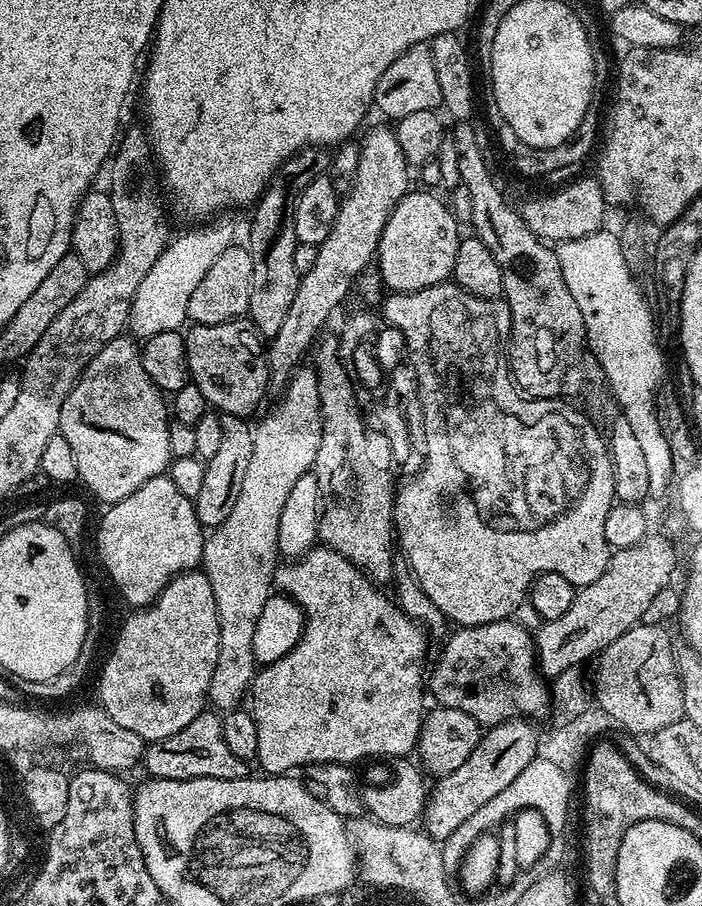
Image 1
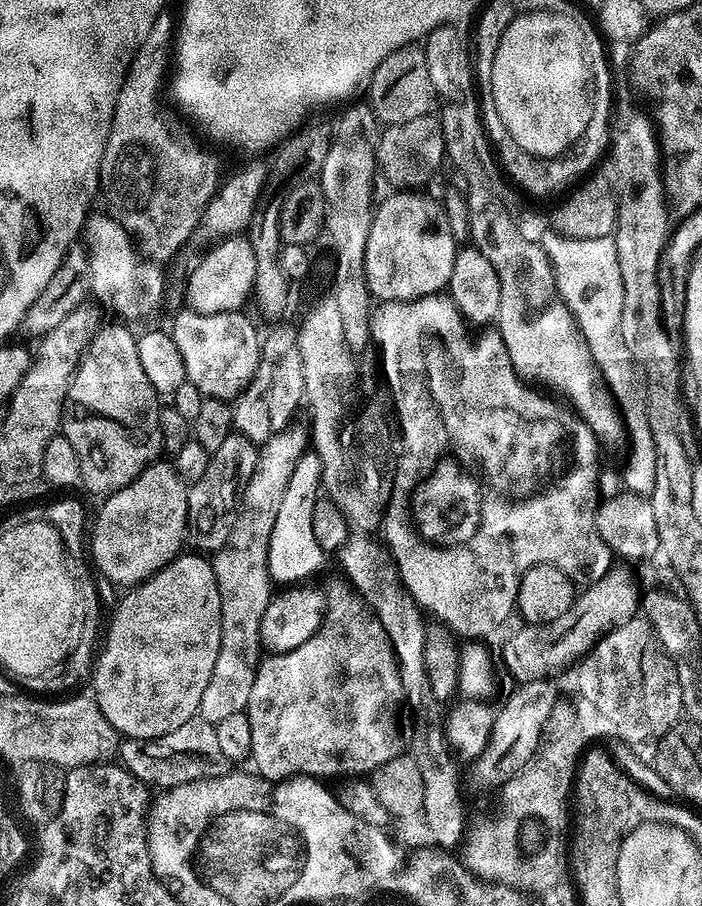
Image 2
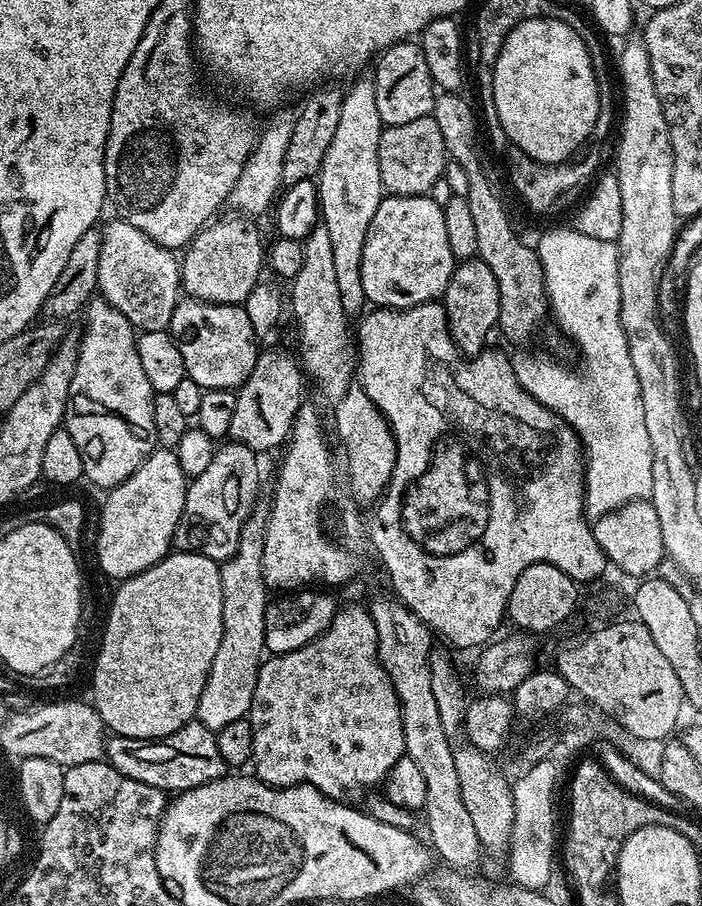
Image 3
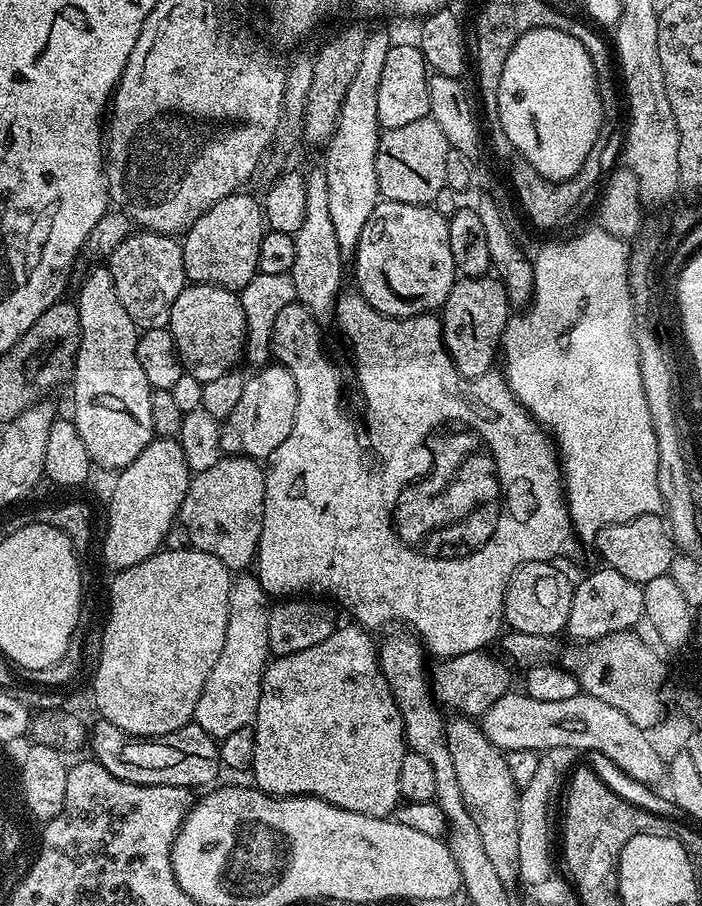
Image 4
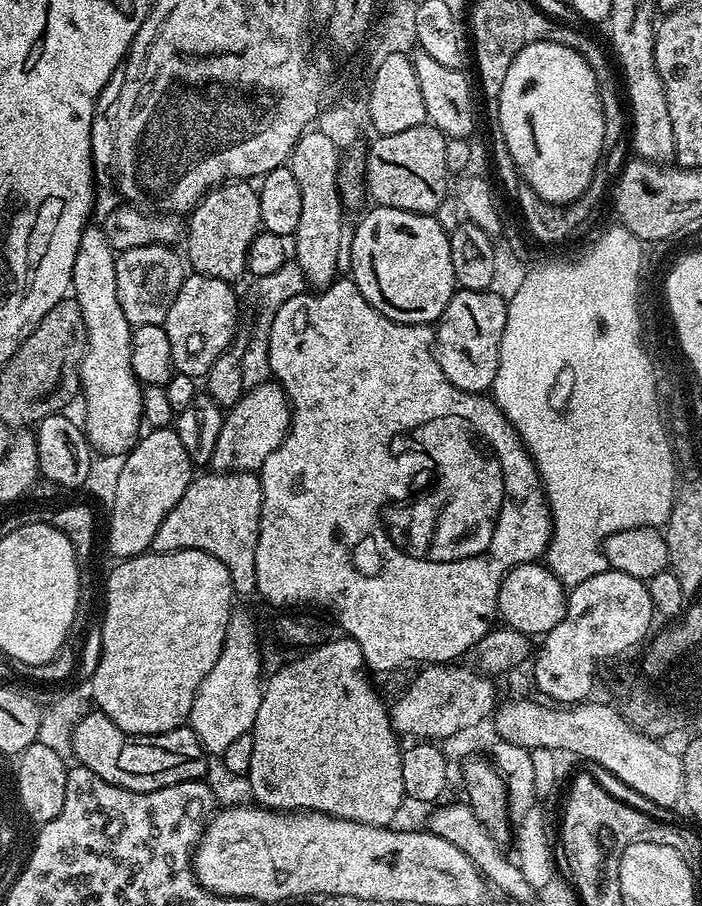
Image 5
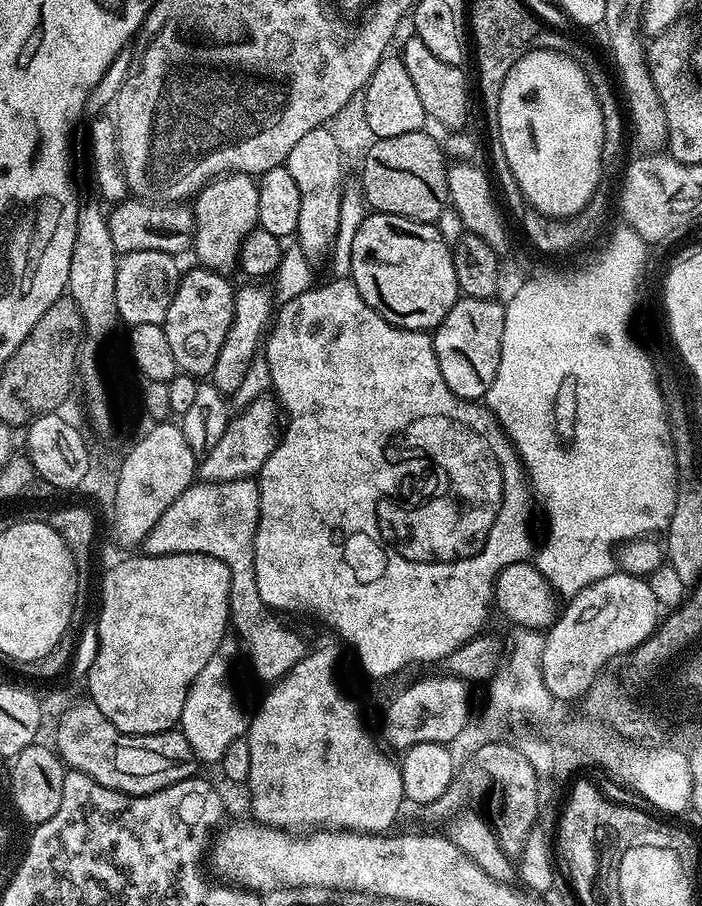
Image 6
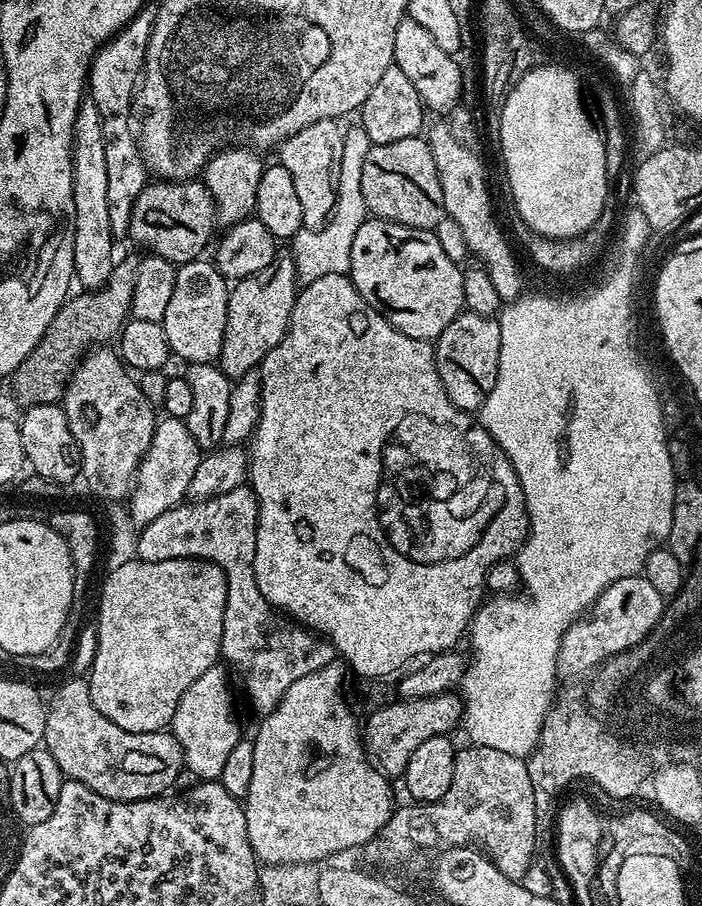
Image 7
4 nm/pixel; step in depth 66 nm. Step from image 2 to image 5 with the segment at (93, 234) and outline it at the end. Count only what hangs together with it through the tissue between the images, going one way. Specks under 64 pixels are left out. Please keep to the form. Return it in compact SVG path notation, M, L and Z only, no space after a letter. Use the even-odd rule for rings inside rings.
M147 244L117 255L115 282L118 283L118 300L126 320L133 327L163 324L170 303L177 296L186 275L183 257L175 252L169 245Z

